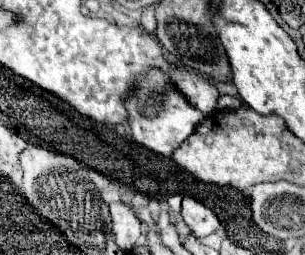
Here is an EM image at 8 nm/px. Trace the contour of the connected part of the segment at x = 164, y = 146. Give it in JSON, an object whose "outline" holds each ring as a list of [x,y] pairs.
{"outline":[[[158,71],[146,75],[146,79],[142,77],[140,81],[140,89],[136,89],[136,93],[126,99],[132,139],[158,155],[170,155],[184,139],[192,135],[192,129],[196,129],[196,125],[204,119],[204,113],[190,107],[188,101],[176,89],[172,89],[174,85],[168,83],[168,79],[162,77]]]}

